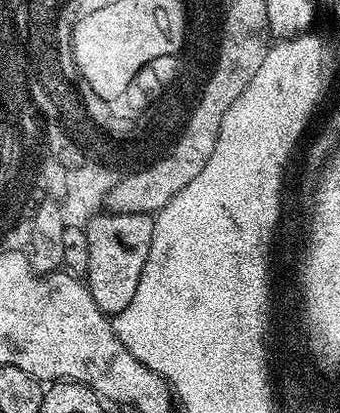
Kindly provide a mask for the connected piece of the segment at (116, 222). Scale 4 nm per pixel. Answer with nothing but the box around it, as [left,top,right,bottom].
[84,213,154,317]

